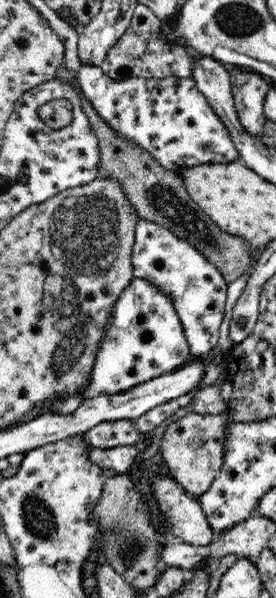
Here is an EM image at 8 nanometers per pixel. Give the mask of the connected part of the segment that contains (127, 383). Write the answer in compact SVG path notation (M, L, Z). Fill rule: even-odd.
M132 279L115 301L110 323L100 340L100 352L92 367L90 383L80 391L79 397L84 400L124 393L154 377L176 371L192 359L183 325L171 299L149 281Z

